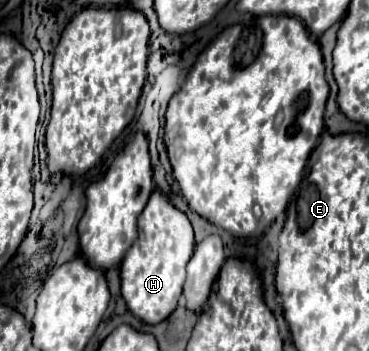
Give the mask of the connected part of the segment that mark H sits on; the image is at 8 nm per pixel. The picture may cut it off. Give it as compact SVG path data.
M153 191L147 207L139 215L139 239L127 251L121 263L121 293L129 311L149 323L157 325L165 321L177 307L183 291L185 265L193 255L193 227L183 211L173 207L161 191Z

